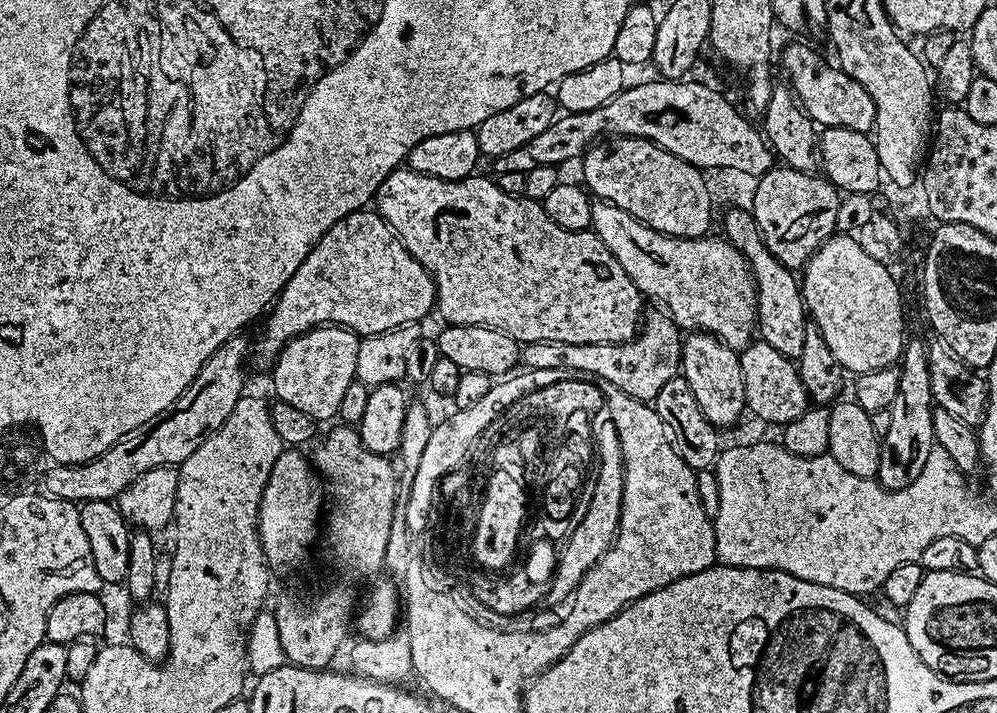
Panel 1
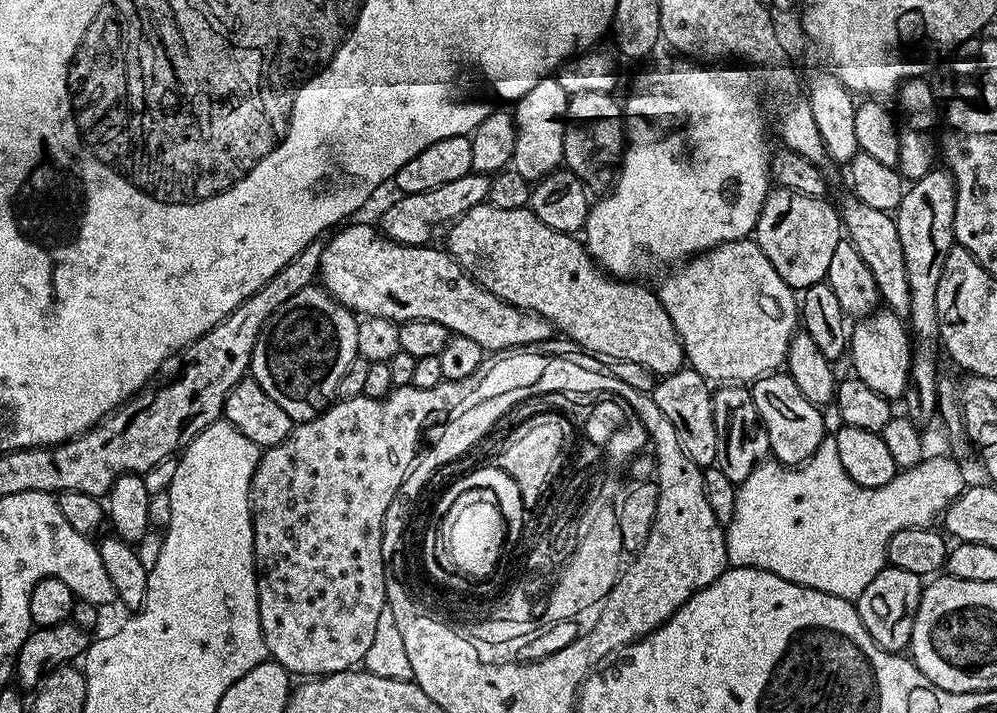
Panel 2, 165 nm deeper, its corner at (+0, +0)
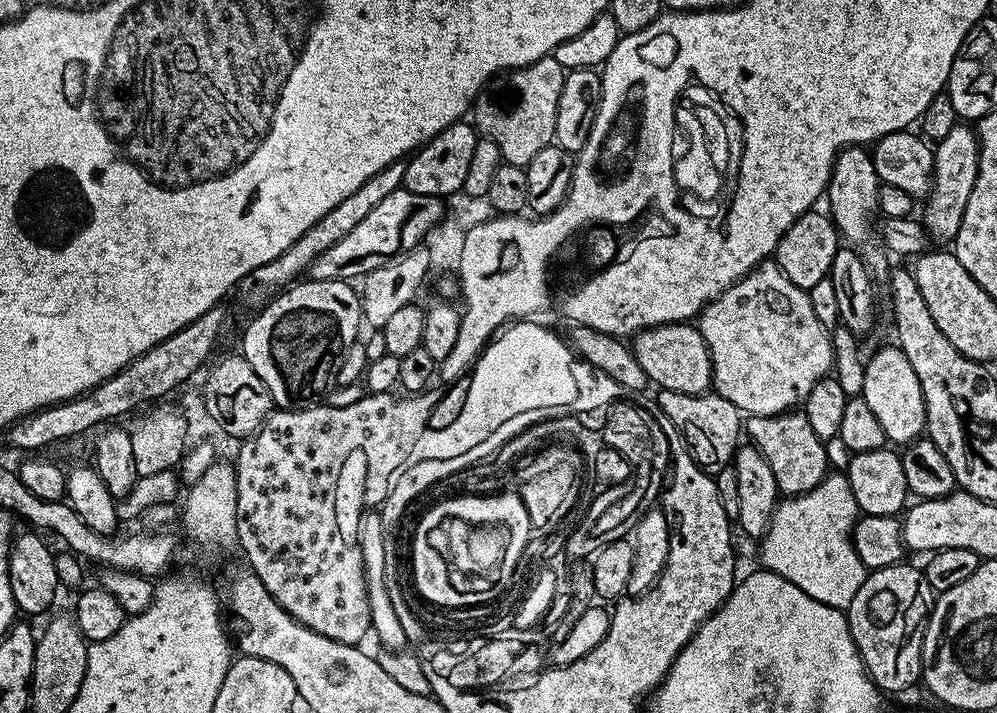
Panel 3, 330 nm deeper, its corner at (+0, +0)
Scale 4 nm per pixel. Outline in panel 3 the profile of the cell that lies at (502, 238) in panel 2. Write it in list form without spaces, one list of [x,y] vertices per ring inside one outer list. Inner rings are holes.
[[[681,322],[644,328],[631,337],[630,347],[638,362],[642,362],[642,370],[646,370],[649,381],[656,384],[657,389],[702,396],[712,388],[712,351],[706,346],[699,327]]]

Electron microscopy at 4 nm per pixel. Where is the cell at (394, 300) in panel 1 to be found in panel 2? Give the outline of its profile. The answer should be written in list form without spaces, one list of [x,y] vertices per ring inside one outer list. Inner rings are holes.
[[[348,222],[343,225],[338,231],[335,231],[331,239],[327,239],[322,254],[322,262],[320,263],[320,274],[318,277],[319,283],[323,288],[335,298],[340,304],[344,304],[352,313],[359,314],[361,317],[377,316],[378,318],[386,318],[387,320],[395,320],[403,322],[405,320],[429,320],[430,322],[442,322],[442,326],[448,329],[449,333],[457,336],[465,336],[466,338],[474,338],[474,342],[478,342],[478,346],[484,348],[485,353],[494,354],[503,353],[505,350],[516,350],[521,346],[538,346],[542,342],[553,339],[554,329],[552,324],[546,318],[542,318],[536,312],[526,312],[523,308],[516,308],[512,304],[508,304],[502,298],[498,298],[494,294],[490,294],[490,290],[486,290],[480,284],[477,284],[467,272],[461,268],[460,263],[453,256],[449,256],[447,251],[440,252],[433,246],[413,246],[410,244],[395,244],[388,239],[379,227],[368,224],[352,224],[356,222]]]

